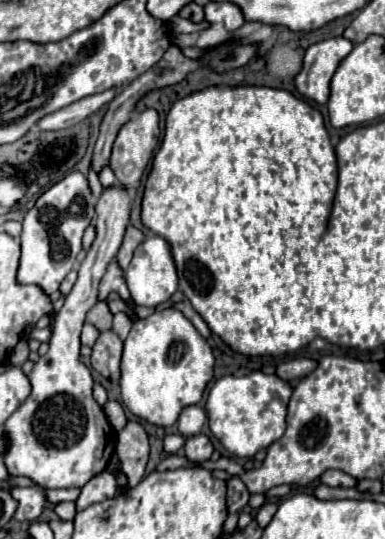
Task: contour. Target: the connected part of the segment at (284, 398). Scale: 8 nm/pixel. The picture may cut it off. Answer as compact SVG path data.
M252 372L244 376L223 376L215 382L207 398L209 428L219 442L241 458L253 458L259 450L277 442L287 428L287 404L293 394L289 382L277 374Z

